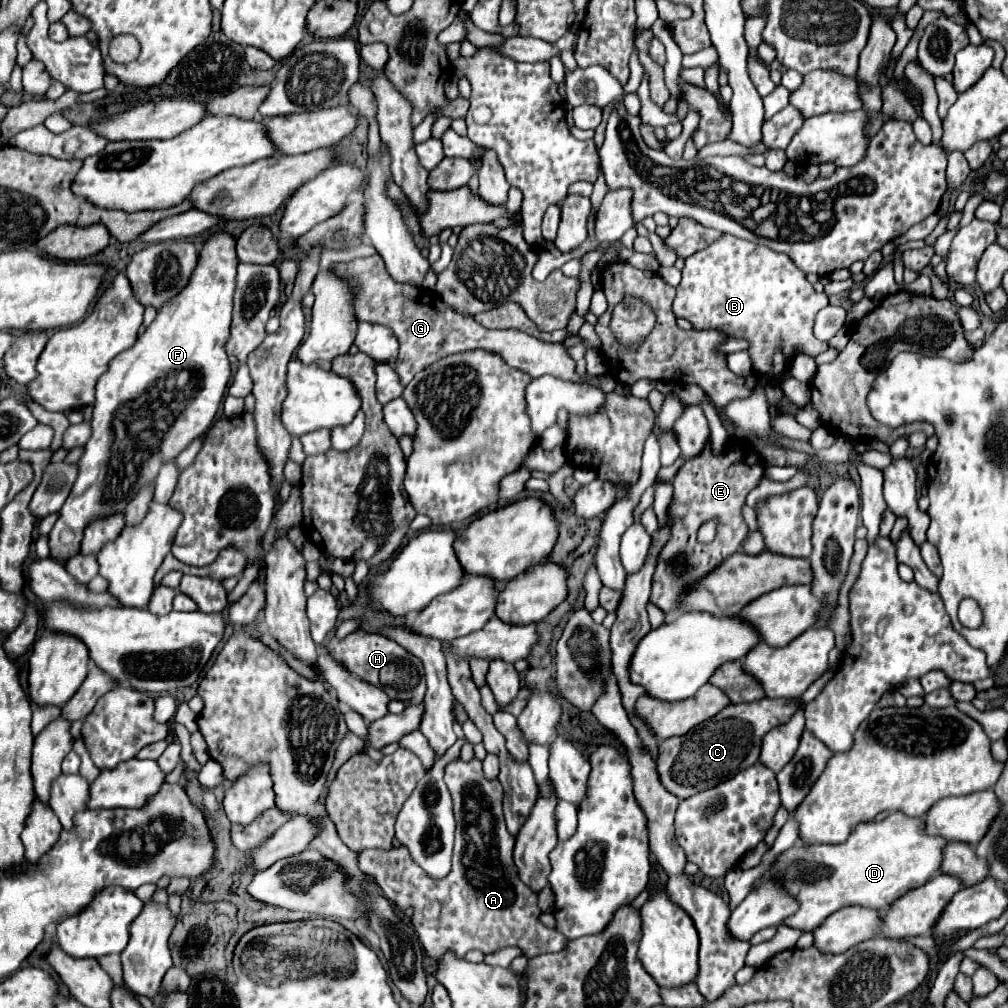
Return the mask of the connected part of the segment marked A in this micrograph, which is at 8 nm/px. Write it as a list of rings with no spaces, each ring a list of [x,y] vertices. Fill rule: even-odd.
[[[455,758],[445,766],[445,784],[453,796],[457,820],[449,878],[439,882],[431,880],[403,846],[391,850],[365,850],[359,854],[359,868],[375,878],[387,900],[401,906],[413,906],[415,912],[411,922],[423,948],[433,958],[443,956],[447,950],[465,956],[465,952],[475,948],[483,954],[491,954],[505,946],[521,948],[527,958],[561,952],[567,946],[567,938],[539,920],[541,908],[537,906],[537,894],[517,876],[511,858],[515,836],[511,836],[505,826],[501,782],[497,778],[489,780],[481,770],[481,762],[475,758],[469,762]]]

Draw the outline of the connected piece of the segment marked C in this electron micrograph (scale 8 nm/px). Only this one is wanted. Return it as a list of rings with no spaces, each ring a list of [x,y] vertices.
[[[763,698],[751,704],[731,704],[715,718],[699,724],[697,728],[689,730],[683,736],[673,736],[659,742],[659,778],[661,784],[675,794],[679,800],[693,796],[695,792],[703,792],[713,788],[737,772],[753,766],[759,762],[759,752],[763,744],[763,736],[799,712],[801,700],[771,700]]]

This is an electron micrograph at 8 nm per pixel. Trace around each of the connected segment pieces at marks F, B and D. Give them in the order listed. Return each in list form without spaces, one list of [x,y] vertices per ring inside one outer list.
[[[219,232],[209,238],[201,248],[191,284],[179,292],[171,304],[165,304],[157,312],[157,318],[147,326],[145,334],[135,342],[135,346],[111,360],[107,372],[97,380],[97,400],[91,420],[93,434],[85,444],[85,454],[77,462],[79,476],[71,488],[71,494],[65,500],[53,530],[49,532],[49,552],[53,560],[65,562],[77,556],[83,530],[93,520],[125,512],[127,504],[131,502],[131,494],[137,494],[141,488],[155,482],[161,464],[175,460],[179,452],[183,452],[195,438],[203,436],[213,424],[231,378],[231,364],[223,352],[223,344],[231,326],[237,264],[235,238],[231,234]]]
[[[723,234],[707,248],[685,258],[683,280],[677,286],[673,312],[681,318],[687,318],[695,330],[719,330],[725,338],[745,340],[749,344],[747,352],[751,356],[753,372],[765,382],[781,382],[795,356],[819,356],[829,348],[829,342],[821,342],[813,336],[815,314],[827,304],[827,296],[815,292],[805,274],[791,262],[787,254],[777,254],[763,244]]]
[[[891,812],[883,822],[867,822],[857,826],[843,844],[813,844],[805,848],[795,844],[779,856],[771,870],[773,874],[783,874],[783,884],[787,884],[787,890],[791,890],[791,894],[801,902],[799,912],[787,920],[787,926],[799,930],[815,930],[825,922],[827,916],[831,916],[831,912],[837,912],[851,904],[879,910],[889,908],[895,900],[899,900],[899,896],[905,896],[911,892],[911,888],[923,886],[933,874],[941,870],[943,848],[947,844],[949,842],[943,836],[927,834],[923,818],[911,818],[903,812]]]

